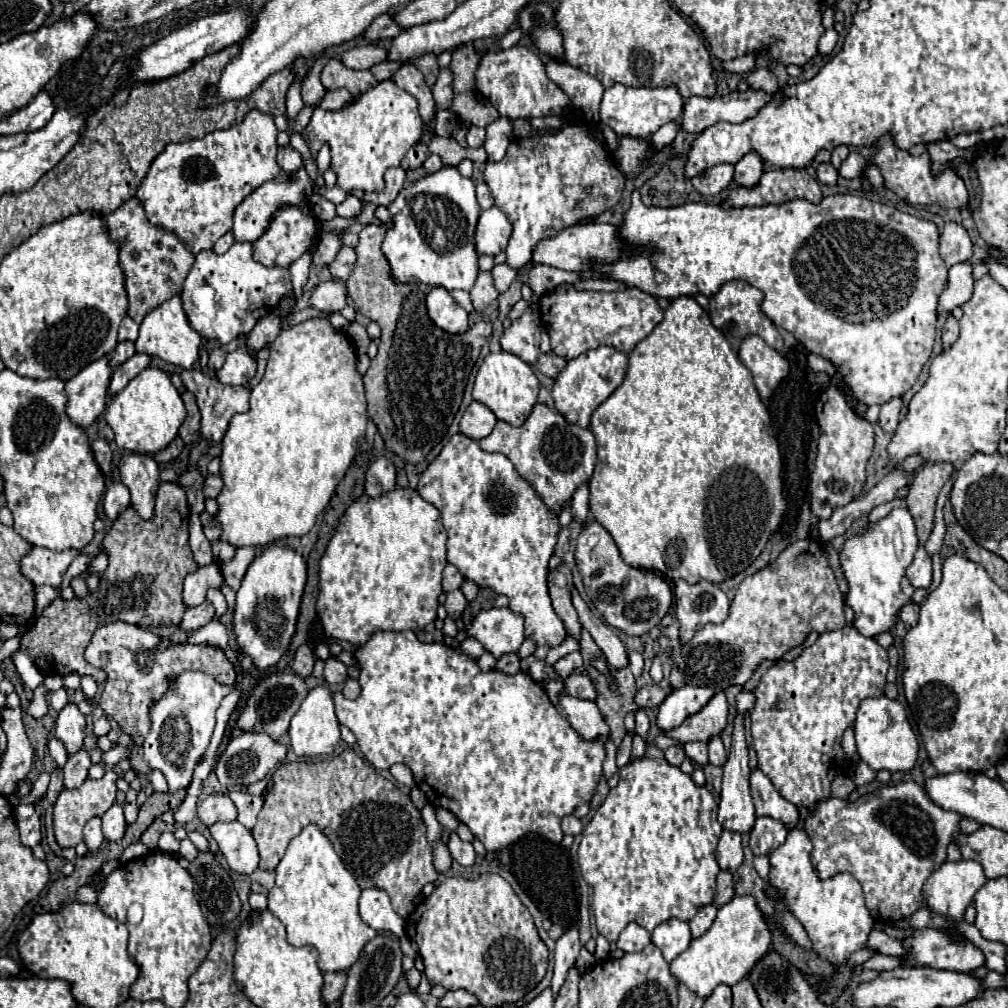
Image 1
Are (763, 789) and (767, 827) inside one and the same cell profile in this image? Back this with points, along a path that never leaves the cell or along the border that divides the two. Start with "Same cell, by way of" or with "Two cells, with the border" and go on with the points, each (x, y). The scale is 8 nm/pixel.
Two cells, with the border (757, 817), (769, 816), (770, 818), (781, 820), (784, 823), (784, 826), (786, 826), (786, 828), (789, 829)

